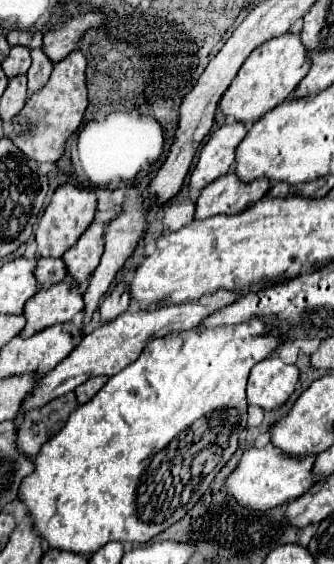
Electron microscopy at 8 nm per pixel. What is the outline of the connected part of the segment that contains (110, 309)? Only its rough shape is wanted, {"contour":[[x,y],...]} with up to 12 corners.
{"contour":[[117,284],[101,302],[101,318],[107,322],[129,308],[127,284]]}

